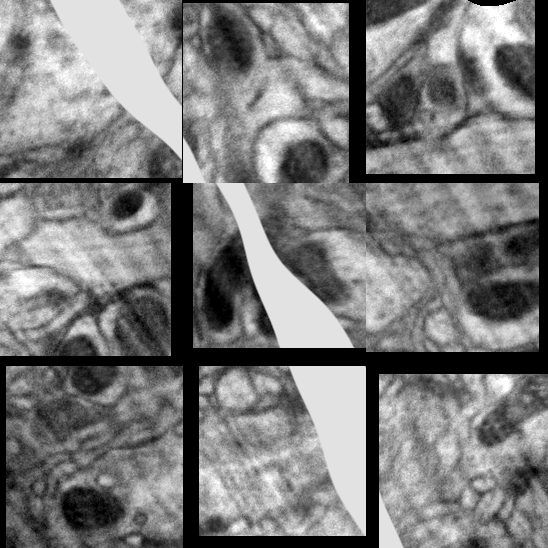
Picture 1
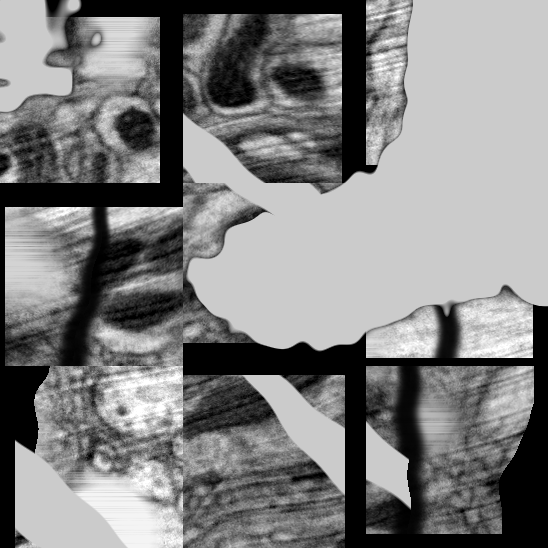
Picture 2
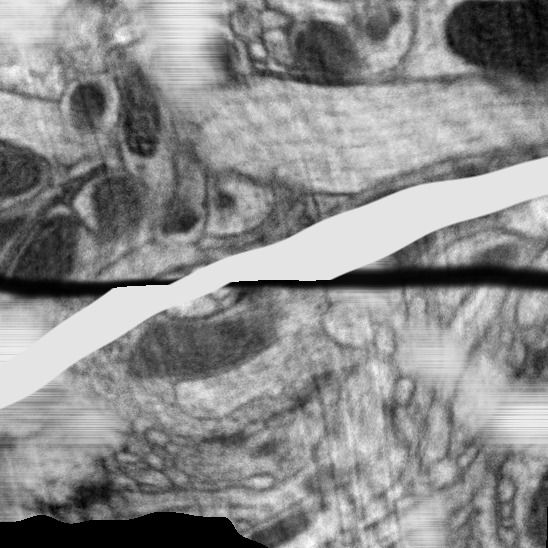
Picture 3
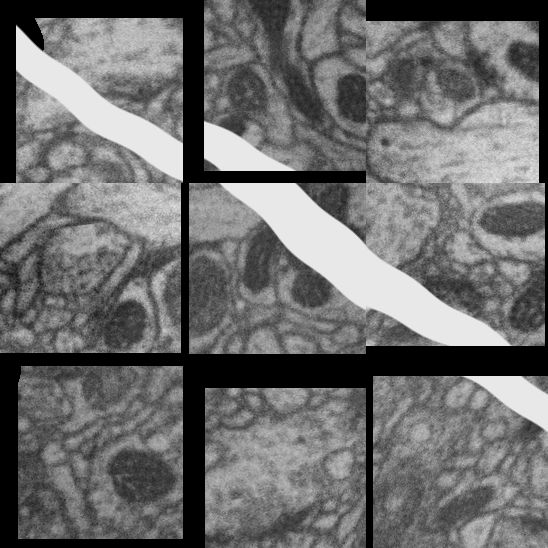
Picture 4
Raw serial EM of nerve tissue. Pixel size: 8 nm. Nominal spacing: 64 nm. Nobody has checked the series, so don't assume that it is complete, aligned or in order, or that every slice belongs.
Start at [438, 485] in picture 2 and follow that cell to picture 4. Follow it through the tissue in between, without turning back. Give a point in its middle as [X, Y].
[474, 537]

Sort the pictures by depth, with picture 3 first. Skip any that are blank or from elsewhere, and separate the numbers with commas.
3, 2, 1, 4

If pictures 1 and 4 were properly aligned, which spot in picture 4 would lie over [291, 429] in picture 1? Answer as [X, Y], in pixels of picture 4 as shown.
[354, 412]

